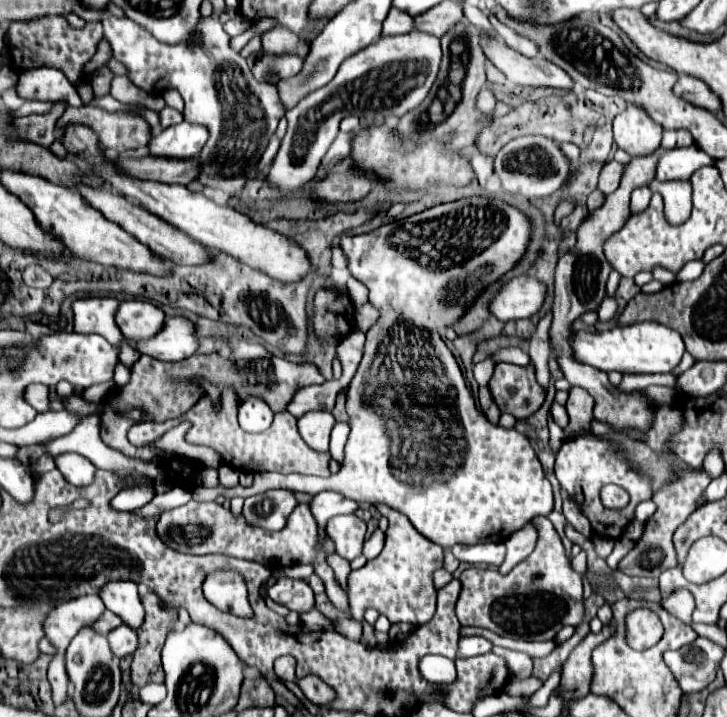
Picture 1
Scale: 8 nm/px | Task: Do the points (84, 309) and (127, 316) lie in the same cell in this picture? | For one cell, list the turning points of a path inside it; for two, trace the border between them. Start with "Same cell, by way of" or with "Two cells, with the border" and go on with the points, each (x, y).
Two cells, with the border (120, 302), (116, 321), (123, 336), (130, 343)

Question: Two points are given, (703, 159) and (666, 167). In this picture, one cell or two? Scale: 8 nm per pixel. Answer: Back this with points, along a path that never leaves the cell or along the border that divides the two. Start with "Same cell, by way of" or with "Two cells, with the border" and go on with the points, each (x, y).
Same cell, by way of (665, 164)

